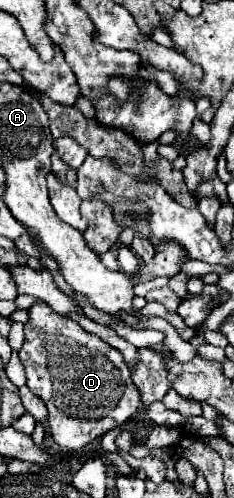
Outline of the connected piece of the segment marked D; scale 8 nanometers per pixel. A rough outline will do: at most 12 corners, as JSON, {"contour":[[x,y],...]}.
{"contour":[[28,309],[18,357],[78,451],[142,409],[122,353]]}

